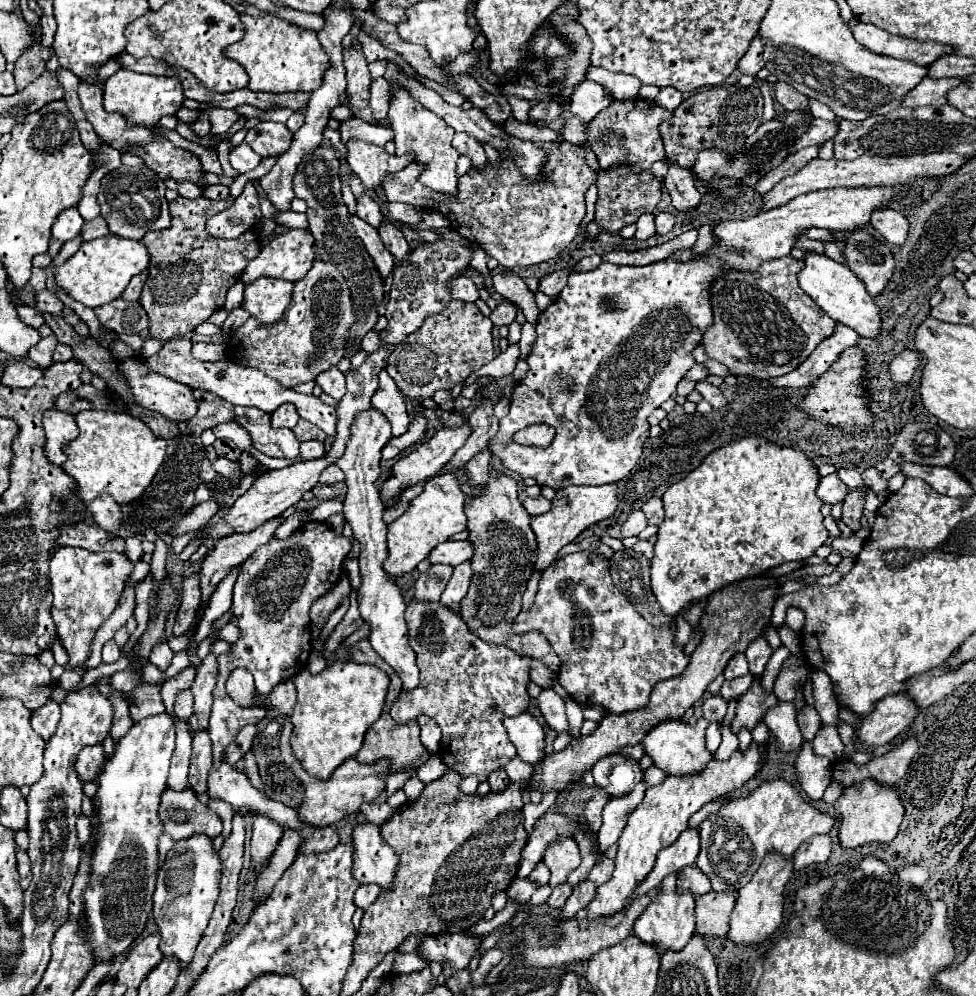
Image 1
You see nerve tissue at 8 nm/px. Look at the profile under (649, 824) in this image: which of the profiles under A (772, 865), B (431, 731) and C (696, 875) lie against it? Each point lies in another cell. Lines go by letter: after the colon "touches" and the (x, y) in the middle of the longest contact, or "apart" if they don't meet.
A: apart
B: apart
C: apart

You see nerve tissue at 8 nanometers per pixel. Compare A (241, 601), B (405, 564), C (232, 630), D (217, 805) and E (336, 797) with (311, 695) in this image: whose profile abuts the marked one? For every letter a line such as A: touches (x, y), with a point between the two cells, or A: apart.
A: touches (298, 671)
B: apart
C: apart
D: apart
E: touches (318, 777)

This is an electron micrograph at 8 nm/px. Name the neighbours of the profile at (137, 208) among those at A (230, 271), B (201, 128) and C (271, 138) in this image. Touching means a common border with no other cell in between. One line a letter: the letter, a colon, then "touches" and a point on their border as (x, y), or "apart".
A: touches (164, 227)
B: apart
C: apart

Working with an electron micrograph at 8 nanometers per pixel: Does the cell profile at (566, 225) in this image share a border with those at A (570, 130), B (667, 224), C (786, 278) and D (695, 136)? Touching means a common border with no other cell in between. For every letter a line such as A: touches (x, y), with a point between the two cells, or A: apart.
A: touches (573, 143)
B: apart
C: apart
D: apart

